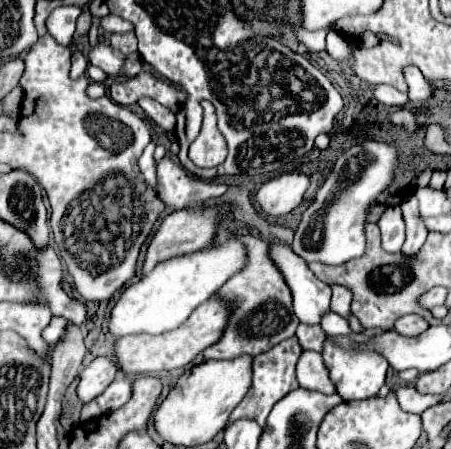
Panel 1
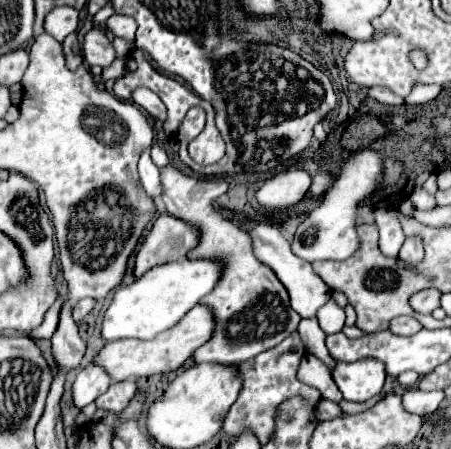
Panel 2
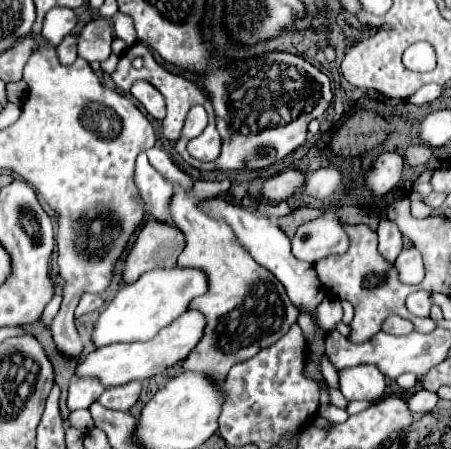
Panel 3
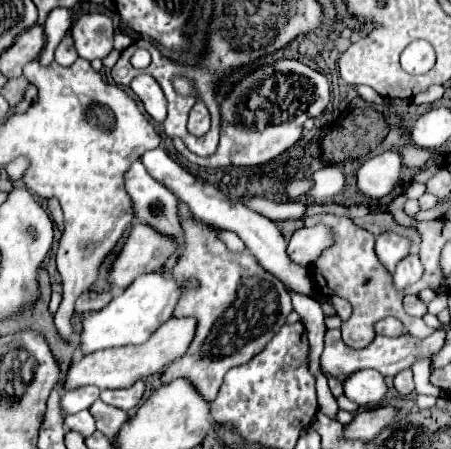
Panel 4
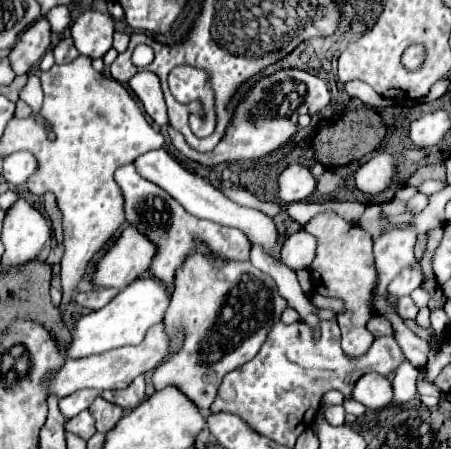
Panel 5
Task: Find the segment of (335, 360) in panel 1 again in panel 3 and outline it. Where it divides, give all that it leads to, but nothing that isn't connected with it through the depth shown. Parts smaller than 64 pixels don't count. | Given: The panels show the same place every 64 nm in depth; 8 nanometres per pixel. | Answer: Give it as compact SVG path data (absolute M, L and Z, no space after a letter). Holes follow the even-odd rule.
M360 364L338 370L338 378L340 378L340 392L348 402L378 400L386 390L384 374L378 370L378 366L372 364Z

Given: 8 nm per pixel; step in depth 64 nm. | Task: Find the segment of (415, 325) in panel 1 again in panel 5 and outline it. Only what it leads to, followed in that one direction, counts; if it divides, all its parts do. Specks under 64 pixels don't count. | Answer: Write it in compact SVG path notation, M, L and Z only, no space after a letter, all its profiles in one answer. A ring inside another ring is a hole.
M374 316L374 318L368 322L368 330L370 330L374 336L394 336L392 322L390 322L390 320L384 320L384 316Z

